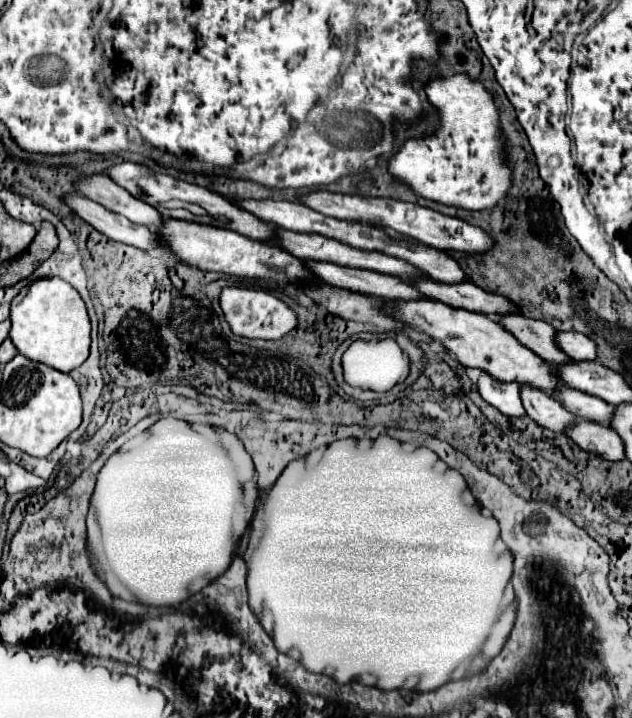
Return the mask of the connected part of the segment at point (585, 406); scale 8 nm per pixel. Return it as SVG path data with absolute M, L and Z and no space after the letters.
M566 389L566 393L554 393L554 397L558 397L558 401L562 401L574 415L578 415L584 421L594 421L600 425L610 425L616 407L582 391L576 389Z

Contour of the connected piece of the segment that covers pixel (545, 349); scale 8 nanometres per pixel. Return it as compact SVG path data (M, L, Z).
M506 315L498 319L522 345L528 349L534 349L540 357L546 357L546 361L554 365L568 365L574 363L572 357L568 357L556 343L556 329L544 321L536 321L524 315Z

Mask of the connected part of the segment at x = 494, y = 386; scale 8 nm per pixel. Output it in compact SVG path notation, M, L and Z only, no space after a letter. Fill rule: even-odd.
M480 371L476 385L478 385L478 391L484 397L484 401L494 405L500 413L504 413L508 417L526 415L526 409L520 399L520 385L514 385L514 383L502 385L502 381L494 381L488 373L482 373L482 371Z

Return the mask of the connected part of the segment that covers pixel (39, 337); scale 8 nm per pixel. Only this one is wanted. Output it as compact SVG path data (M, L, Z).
M58 277L34 281L24 297L18 295L12 301L12 331L10 337L16 349L32 361L48 363L64 373L80 367L90 355L90 317L80 293Z

